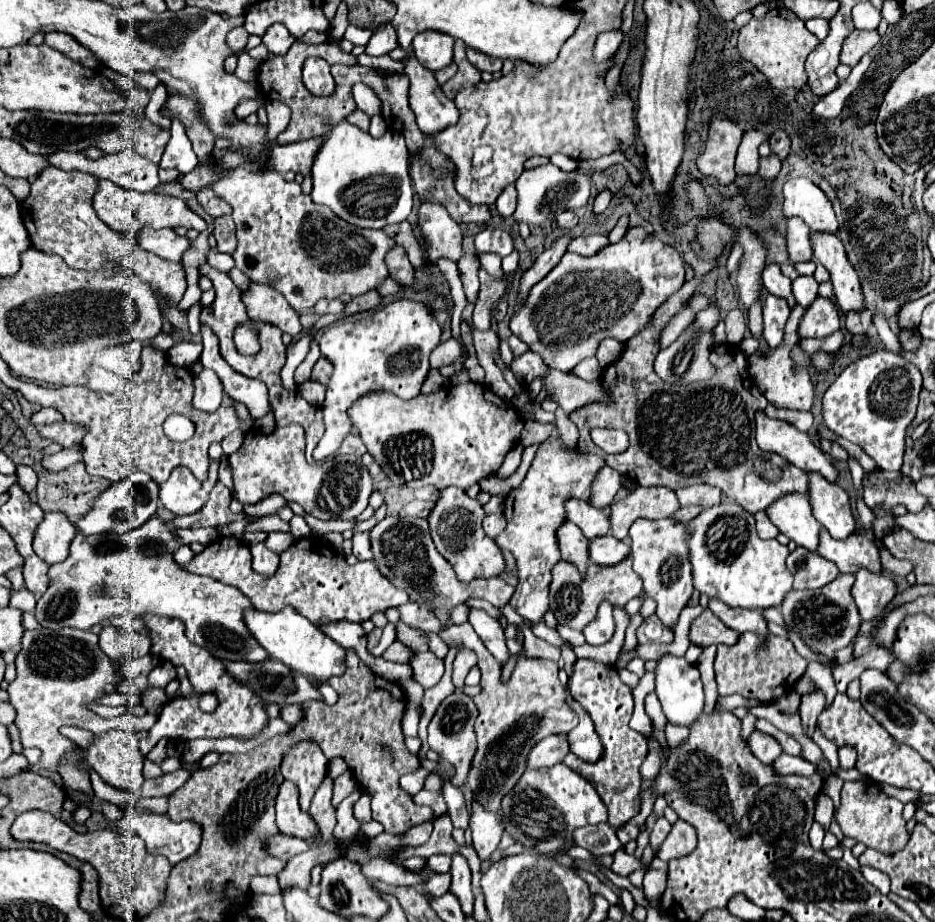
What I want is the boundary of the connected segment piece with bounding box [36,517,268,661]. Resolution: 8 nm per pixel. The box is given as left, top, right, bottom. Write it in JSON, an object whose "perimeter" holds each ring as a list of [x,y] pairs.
{"perimeter":[[[152,517],[146,525],[126,535],[84,537],[78,533],[72,539],[68,559],[52,565],[48,571],[50,587],[38,599],[36,621],[50,629],[92,629],[116,615],[132,619],[152,613],[180,619],[186,627],[186,637],[218,659],[268,659],[268,653],[256,643],[242,621],[242,613],[252,607],[248,597],[236,587],[182,569],[174,561],[178,545],[178,535],[160,517]]]}

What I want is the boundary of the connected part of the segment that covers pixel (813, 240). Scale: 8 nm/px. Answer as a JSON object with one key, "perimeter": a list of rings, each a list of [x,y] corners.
{"perimeter":[[[810,233],[810,245],[816,261],[822,263],[832,275],[830,281],[834,285],[834,299],[840,311],[860,311],[864,307],[864,295],[858,275],[844,253],[842,241],[834,233]]]}

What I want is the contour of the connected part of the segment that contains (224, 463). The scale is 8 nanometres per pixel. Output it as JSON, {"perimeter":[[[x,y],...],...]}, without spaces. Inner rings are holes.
{"perimeter":[[[223,454],[219,460],[218,473],[220,482],[226,485],[226,487],[230,489],[231,493],[233,493],[232,471],[230,469],[228,457],[225,454]]]}

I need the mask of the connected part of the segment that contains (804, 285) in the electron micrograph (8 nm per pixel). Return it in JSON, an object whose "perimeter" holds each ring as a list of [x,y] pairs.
{"perimeter":[[[800,275],[792,281],[792,293],[796,297],[796,303],[808,307],[810,301],[818,297],[818,281],[812,275]]]}

